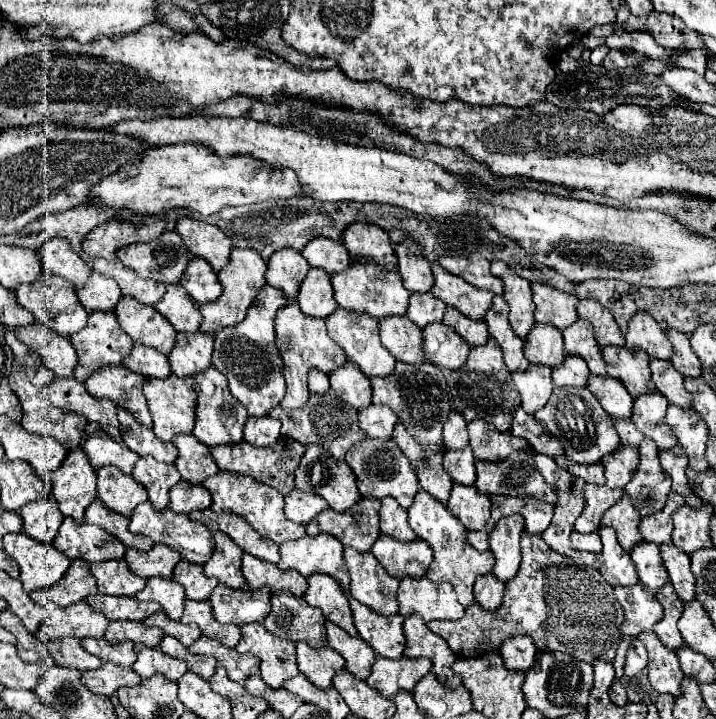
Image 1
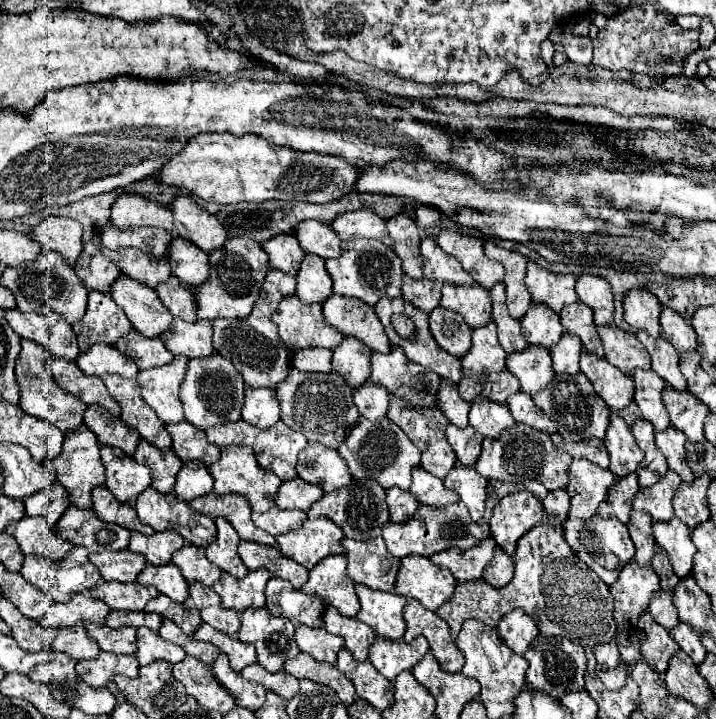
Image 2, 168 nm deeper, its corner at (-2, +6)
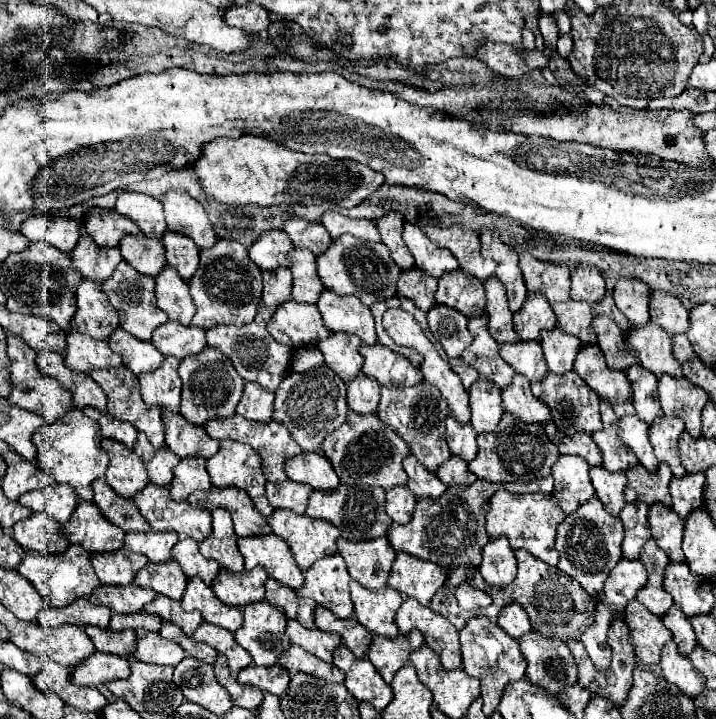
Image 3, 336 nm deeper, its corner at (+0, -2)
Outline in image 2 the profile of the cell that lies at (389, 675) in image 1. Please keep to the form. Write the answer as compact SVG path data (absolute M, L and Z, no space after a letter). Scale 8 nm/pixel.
M423 635L415 637L415 643L375 639L369 647L369 661L383 677L393 681L401 671L411 671L427 651L429 643Z

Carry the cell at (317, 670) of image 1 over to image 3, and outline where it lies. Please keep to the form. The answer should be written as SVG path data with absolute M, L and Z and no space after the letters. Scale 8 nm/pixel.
M289 619L287 621L287 635L293 645L309 651L311 655L319 657L321 661L331 661L335 647L339 647L341 637L335 633L325 633L321 629L307 629L301 623Z

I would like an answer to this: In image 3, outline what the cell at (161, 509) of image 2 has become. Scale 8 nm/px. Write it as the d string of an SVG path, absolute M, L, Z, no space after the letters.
M149 483L133 501L155 531L175 531L179 537L191 537L197 543L211 535L211 513L191 507L187 501L173 501L167 487Z

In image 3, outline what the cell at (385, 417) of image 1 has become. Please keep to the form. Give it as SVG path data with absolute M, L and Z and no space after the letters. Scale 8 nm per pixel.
M359 373L357 379L347 383L347 405L357 415L373 415L381 395L381 385L375 379Z

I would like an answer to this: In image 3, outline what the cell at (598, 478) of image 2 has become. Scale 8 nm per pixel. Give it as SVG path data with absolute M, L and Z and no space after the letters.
M561 455L559 461L553 465L553 479L555 479L555 499L565 515L571 515L587 503L595 491L589 479L589 465L575 455Z

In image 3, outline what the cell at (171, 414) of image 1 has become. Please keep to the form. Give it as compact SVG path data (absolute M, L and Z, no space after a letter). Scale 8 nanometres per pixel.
M165 357L163 365L153 373L139 375L141 397L147 407L169 409L173 413L179 411L179 395L181 395L181 379L179 379L179 359Z

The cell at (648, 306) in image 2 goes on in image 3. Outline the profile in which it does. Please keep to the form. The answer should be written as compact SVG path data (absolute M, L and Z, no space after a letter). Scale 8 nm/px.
M619 279L613 291L617 309L629 319L633 327L649 323L649 287L639 279Z

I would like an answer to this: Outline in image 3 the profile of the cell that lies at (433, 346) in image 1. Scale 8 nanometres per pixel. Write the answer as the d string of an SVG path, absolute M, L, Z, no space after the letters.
M435 305L427 313L429 329L433 337L441 343L447 357L461 357L461 353L471 345L471 333L467 331L467 317L447 305Z

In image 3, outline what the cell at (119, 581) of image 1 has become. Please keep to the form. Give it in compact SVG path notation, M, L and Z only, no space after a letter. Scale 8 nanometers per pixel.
M119 549L119 551L107 551L107 553L93 553L91 563L93 563L95 575L103 585L125 587L133 583L133 577L147 565L147 559L141 553Z

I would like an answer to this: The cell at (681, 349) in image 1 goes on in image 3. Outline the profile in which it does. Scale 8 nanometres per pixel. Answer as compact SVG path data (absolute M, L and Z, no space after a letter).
M651 291L651 305L649 305L651 321L663 327L669 335L681 335L689 329L689 313L681 305L681 301L665 291Z

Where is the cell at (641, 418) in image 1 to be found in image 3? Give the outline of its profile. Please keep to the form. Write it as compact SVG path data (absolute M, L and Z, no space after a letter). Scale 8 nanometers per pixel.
M633 365L625 373L633 385L633 407L637 417L647 425L653 425L653 421L663 415L657 399L657 377L641 365Z

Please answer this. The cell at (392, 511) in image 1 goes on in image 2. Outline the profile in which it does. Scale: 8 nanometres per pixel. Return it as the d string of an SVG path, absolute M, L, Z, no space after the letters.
M391 487L387 489L387 505L391 511L391 521L405 523L407 519L411 519L411 515L415 515L415 509L419 503L411 491Z

